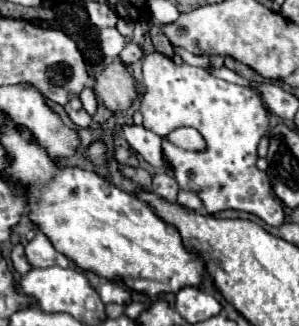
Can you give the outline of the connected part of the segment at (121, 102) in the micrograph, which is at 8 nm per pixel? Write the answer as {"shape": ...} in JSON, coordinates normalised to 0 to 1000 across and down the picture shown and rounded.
{"shape":[[[398,184],[371,190],[344,221],[318,233],[311,282],[324,313],[338,313],[371,344],[418,344],[458,294],[445,233]]]}

